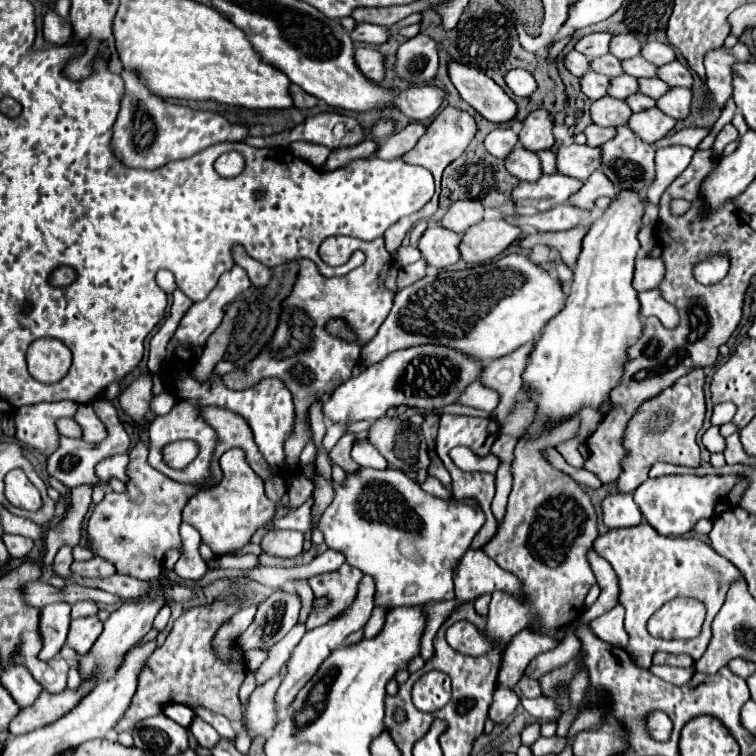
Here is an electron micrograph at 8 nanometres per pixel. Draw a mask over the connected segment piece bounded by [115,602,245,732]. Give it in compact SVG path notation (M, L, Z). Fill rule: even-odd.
M215 602L211 606L193 606L183 616L175 620L173 630L169 632L163 646L159 646L145 662L137 676L137 692L127 708L125 716L117 722L115 730L125 732L133 730L137 722L157 716L163 712L165 704L185 704L189 708L207 708L215 714L223 714L233 724L243 720L243 706L239 702L239 688L243 684L243 654L233 648L233 664L221 664L221 660L213 658L209 640L217 632L217 628L233 616L239 608L225 602Z

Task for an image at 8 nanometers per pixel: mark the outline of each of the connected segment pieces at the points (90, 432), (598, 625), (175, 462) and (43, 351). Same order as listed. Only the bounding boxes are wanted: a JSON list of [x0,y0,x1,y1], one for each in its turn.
[[73,406,107,444],[589,606,629,648],[163,440,198,469],[27,338,71,384]]

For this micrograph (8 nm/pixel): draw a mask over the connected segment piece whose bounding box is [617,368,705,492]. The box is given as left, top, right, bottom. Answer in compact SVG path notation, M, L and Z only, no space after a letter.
M701 368L685 374L673 388L661 392L653 400L647 400L637 416L629 422L629 432L625 432L625 448L629 448L629 456L625 458L623 474L617 480L619 492L633 492L639 484L647 480L647 472L655 462L669 462L681 466L699 466L699 446L697 432L705 420L705 372Z

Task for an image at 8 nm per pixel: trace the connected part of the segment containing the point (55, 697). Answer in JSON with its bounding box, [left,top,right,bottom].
[9,684,95,736]

